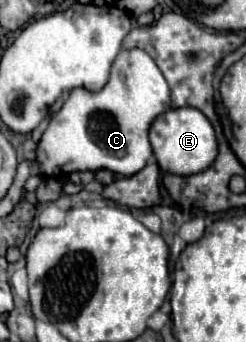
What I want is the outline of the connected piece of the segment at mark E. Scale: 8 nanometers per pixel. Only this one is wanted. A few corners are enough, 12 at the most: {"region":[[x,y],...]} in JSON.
{"region":[[170,108],[150,126],[160,170],[190,176],[218,154],[196,108]]}

